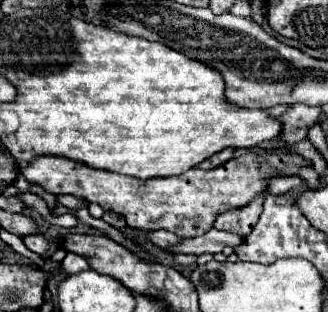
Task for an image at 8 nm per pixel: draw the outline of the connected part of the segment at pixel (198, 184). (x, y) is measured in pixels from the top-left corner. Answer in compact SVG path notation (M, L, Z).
M263 151L263 153L243 153L217 169L203 171L199 167L193 167L179 177L175 175L175 177L145 179L145 181L119 175L119 173L91 169L83 163L65 157L51 157L51 155L37 157L33 159L31 165L21 163L19 169L29 183L37 183L53 195L67 193L67 195L83 197L89 203L101 205L105 211L115 211L117 215L125 217L131 229L139 229L139 231L165 229L185 239L209 231L217 215L229 209L243 207L245 203L253 201L253 197L267 191L269 179L279 175L283 177L299 175L299 169L307 165L311 165L311 161L303 159L297 153Z

